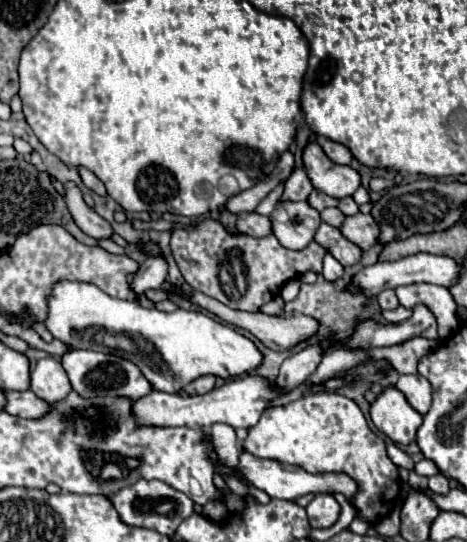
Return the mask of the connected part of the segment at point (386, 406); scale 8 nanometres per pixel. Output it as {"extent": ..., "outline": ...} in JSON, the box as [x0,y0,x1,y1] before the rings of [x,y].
{"extent":[370,386,424,444],"outline":[[[394,386],[384,388],[384,392],[372,404],[370,416],[374,426],[396,444],[412,444],[416,438],[416,430],[418,426],[422,426],[424,418]]]}

